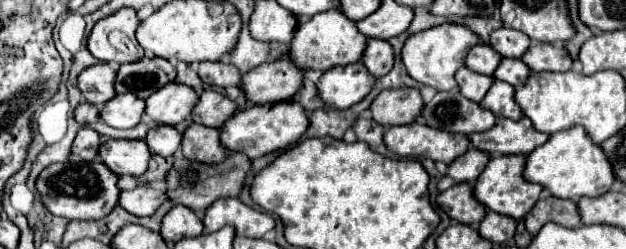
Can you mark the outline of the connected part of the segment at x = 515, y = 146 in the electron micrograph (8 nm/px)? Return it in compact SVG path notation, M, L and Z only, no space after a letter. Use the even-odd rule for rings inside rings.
M498 118L494 128L486 132L476 132L468 136L470 146L486 152L490 156L510 156L510 154L530 154L534 148L542 146L548 140L548 134L536 132L528 118L522 120L506 120Z

